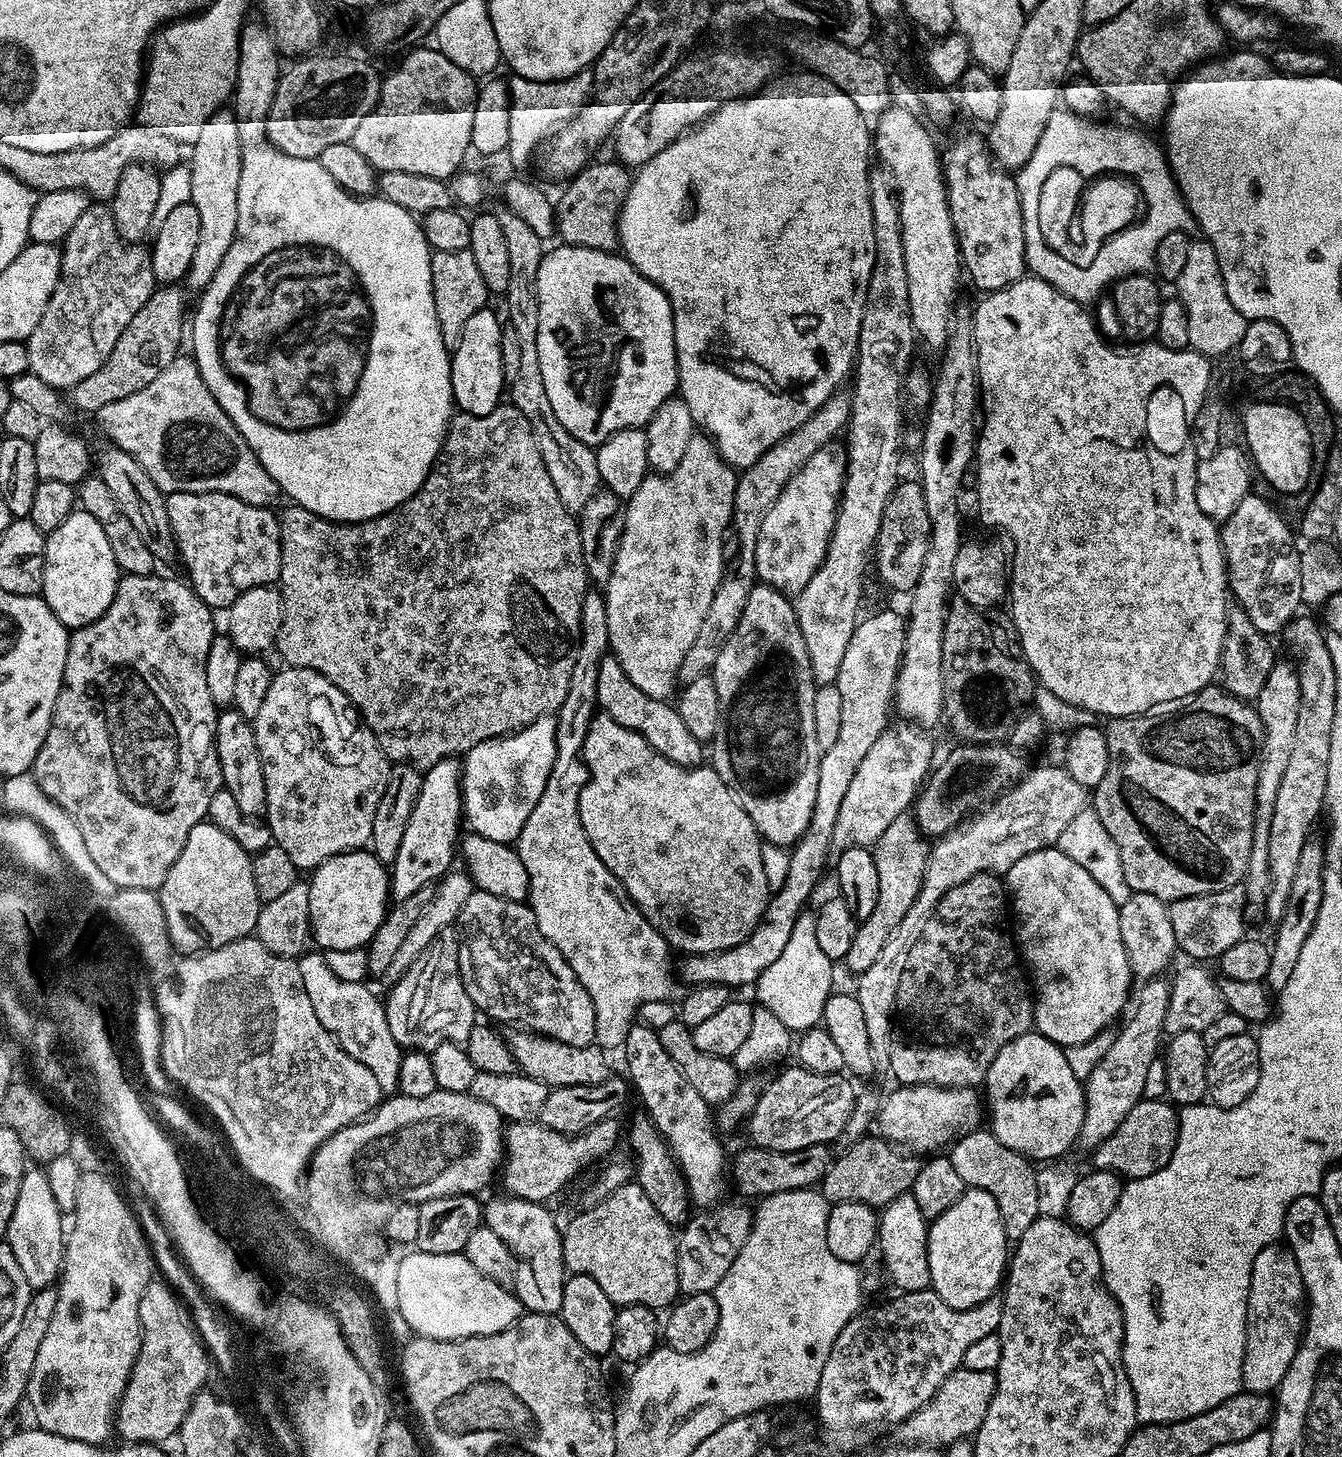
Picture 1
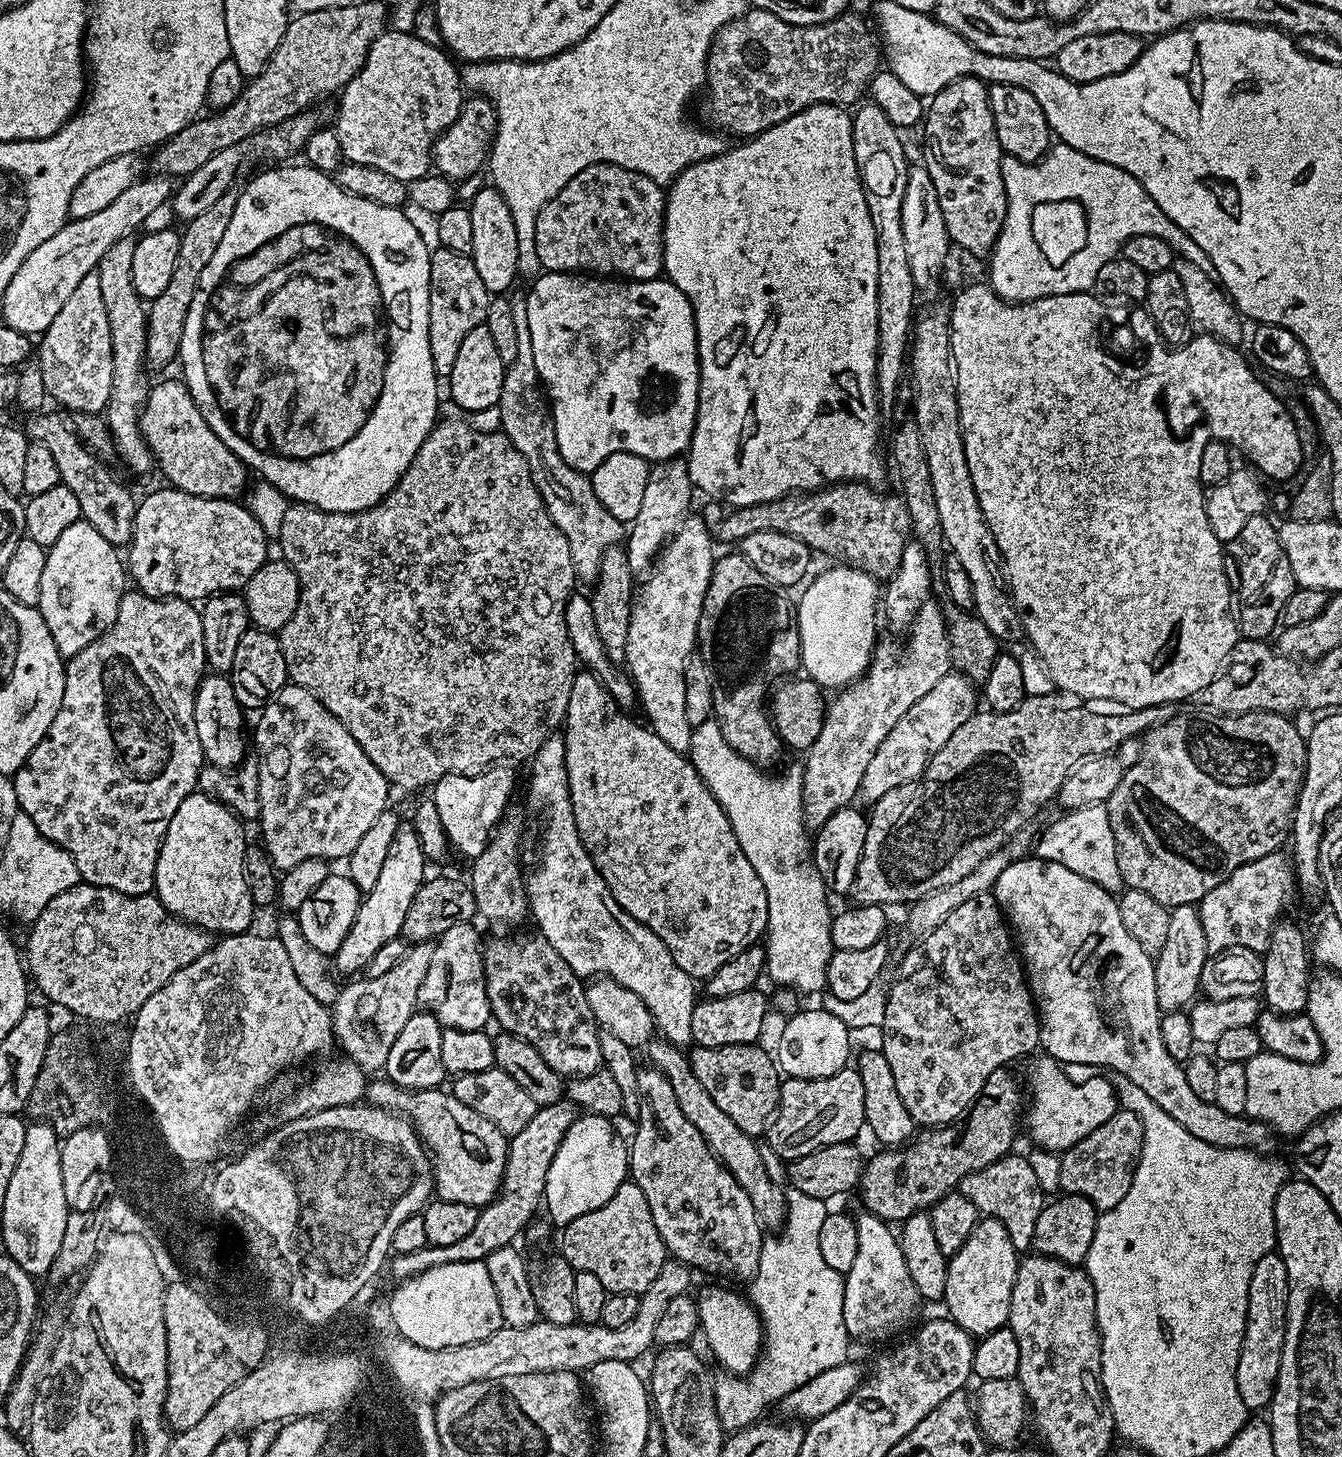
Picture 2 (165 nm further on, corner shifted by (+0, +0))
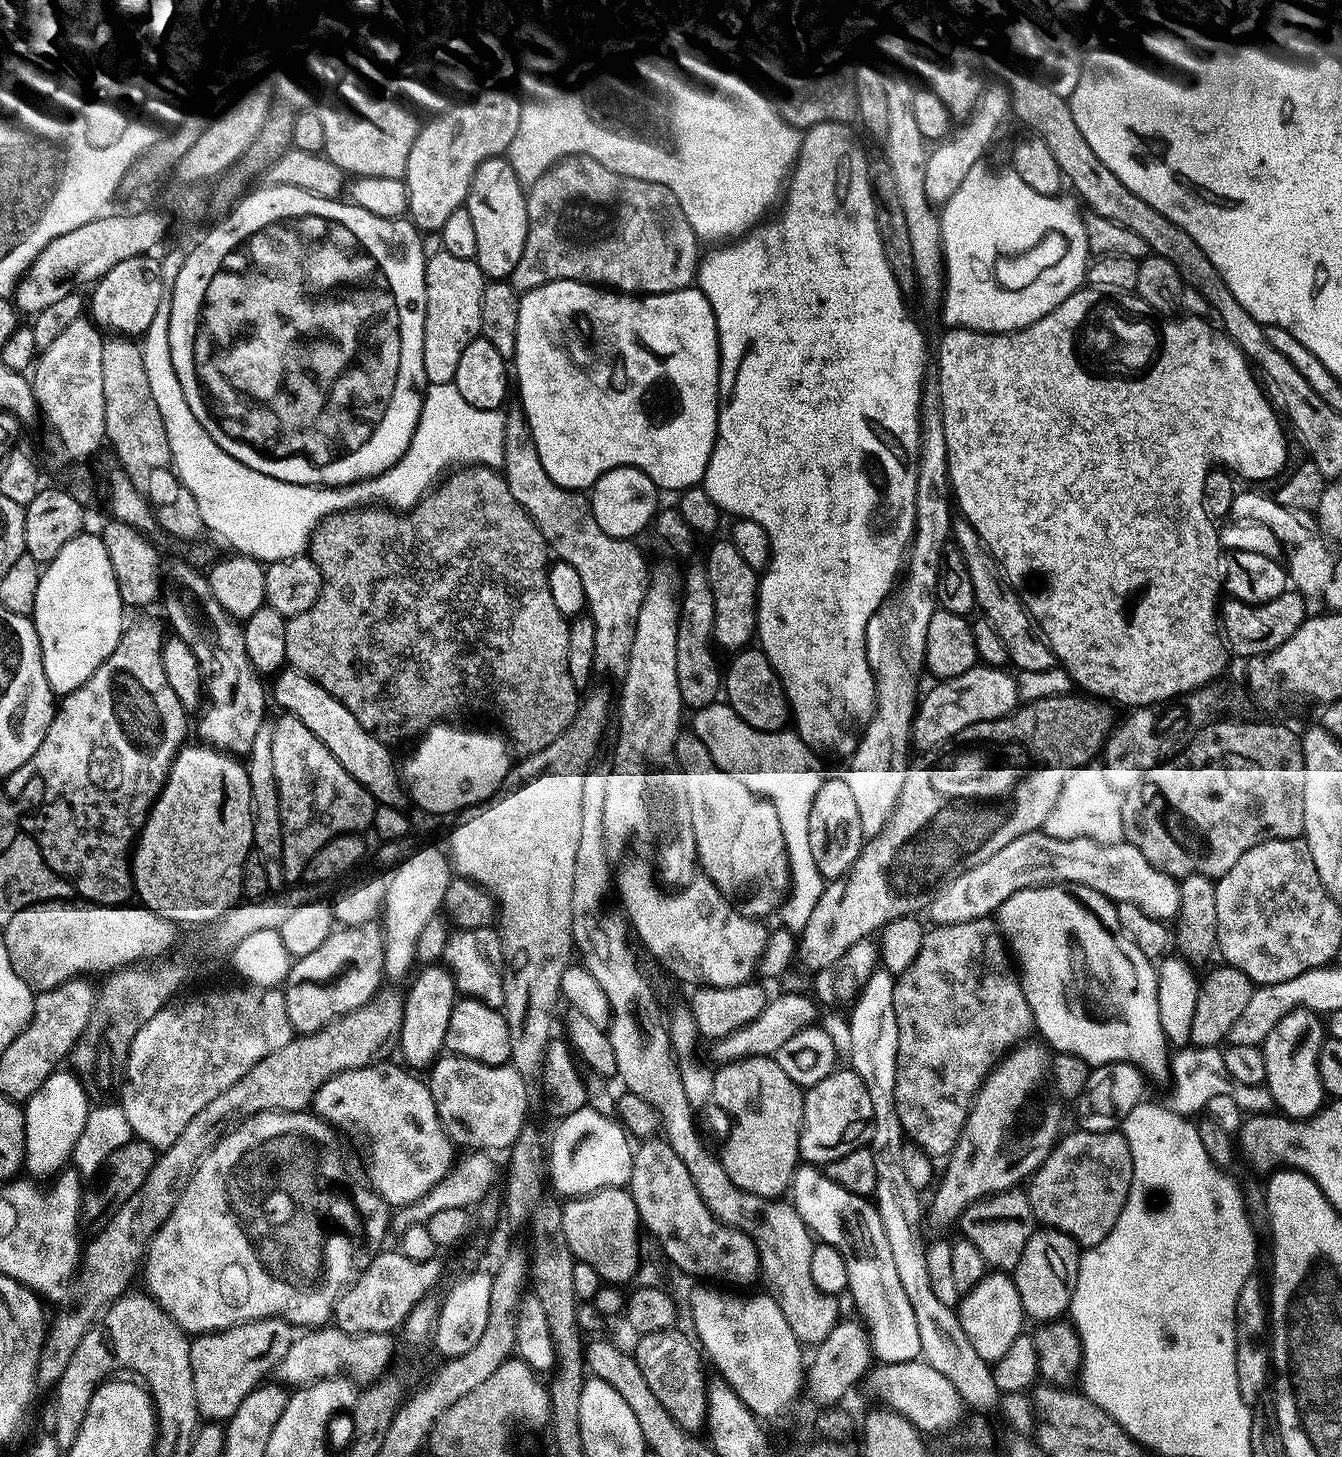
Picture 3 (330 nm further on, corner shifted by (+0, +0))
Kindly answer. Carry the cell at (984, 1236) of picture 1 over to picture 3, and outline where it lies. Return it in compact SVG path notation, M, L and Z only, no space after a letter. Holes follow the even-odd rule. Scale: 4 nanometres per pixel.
M1004 1270L989 1271L968 1292L963 1293L958 1301L958 1315L970 1346L978 1350L978 1358L995 1362L1006 1354L1006 1350L1025 1331L1026 1317L1022 1310L1020 1295L1011 1275Z

